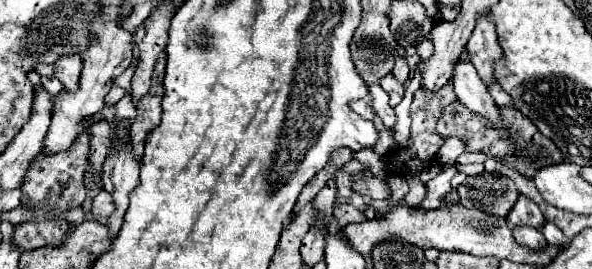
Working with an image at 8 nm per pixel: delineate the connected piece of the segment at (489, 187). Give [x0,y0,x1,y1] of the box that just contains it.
[457,173,519,217]

